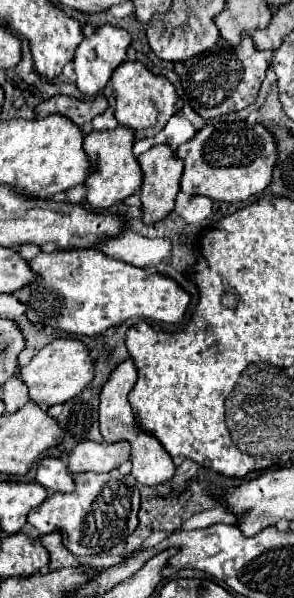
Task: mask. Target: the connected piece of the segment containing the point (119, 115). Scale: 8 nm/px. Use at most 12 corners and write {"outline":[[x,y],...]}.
{"outline":[[141,62],[113,72],[115,118],[151,138],[183,106]]}

